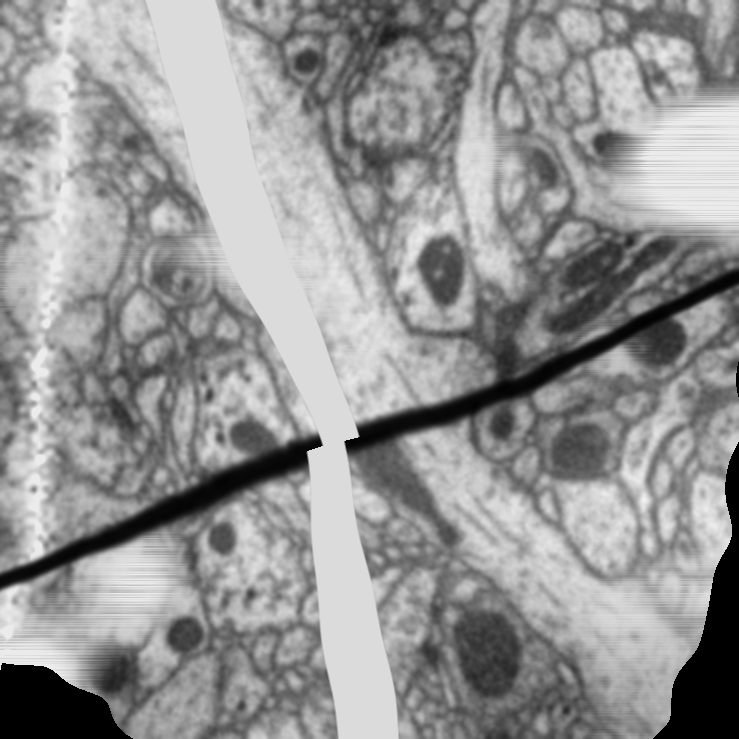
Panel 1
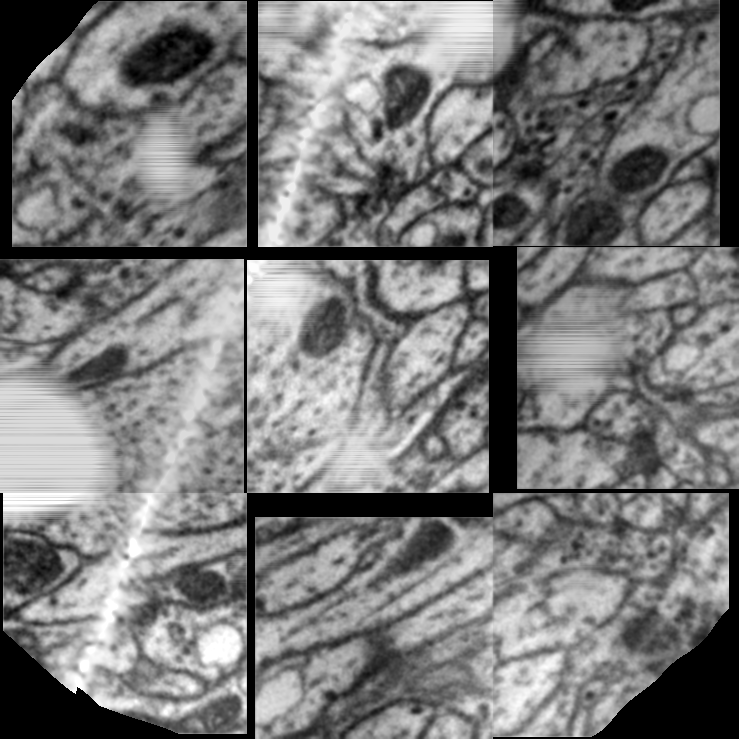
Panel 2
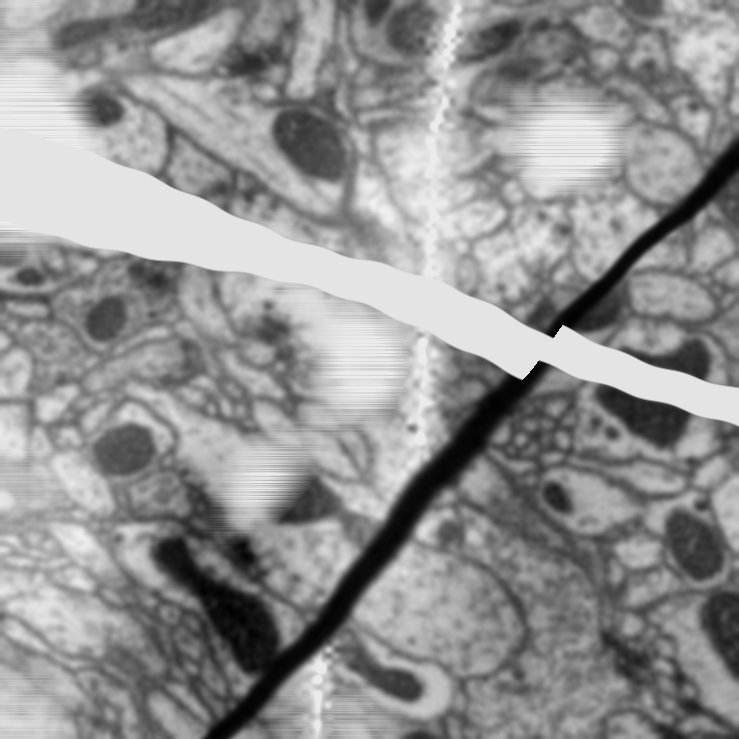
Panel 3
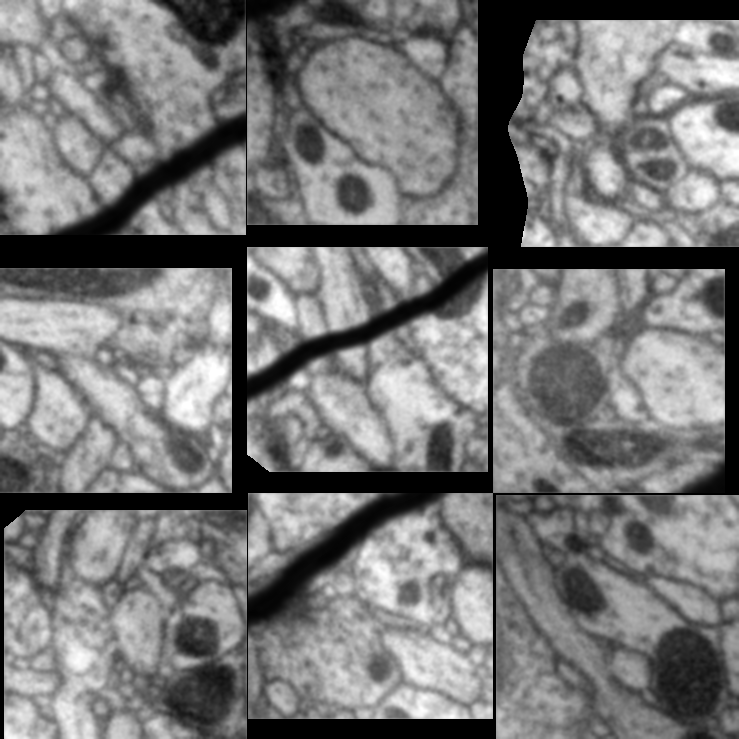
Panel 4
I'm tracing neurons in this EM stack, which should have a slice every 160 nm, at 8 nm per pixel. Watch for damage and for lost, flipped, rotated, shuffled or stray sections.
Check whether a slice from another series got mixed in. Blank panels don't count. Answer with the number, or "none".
2

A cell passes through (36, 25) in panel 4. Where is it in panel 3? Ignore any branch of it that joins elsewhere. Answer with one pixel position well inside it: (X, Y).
(172, 359)

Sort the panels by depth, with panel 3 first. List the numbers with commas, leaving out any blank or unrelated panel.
3, 4, 1

